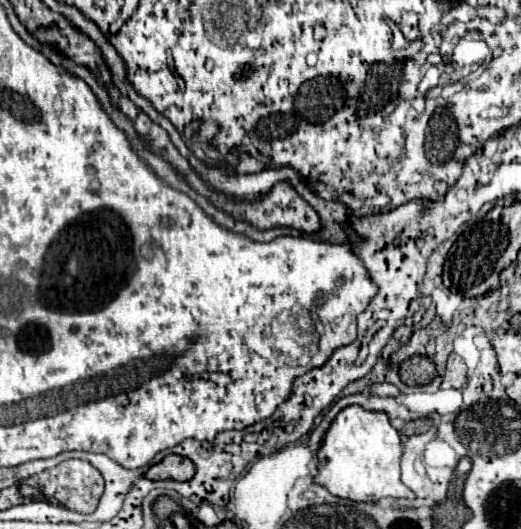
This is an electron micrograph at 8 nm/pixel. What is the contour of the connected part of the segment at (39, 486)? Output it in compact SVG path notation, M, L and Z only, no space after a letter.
M67 459L49 471L43 471L39 475L25 479L25 485L35 487L45 501L63 505L77 513L93 513L103 495L101 473L97 473L97 469L93 469L93 465L89 465L89 461L83 461L83 459Z

